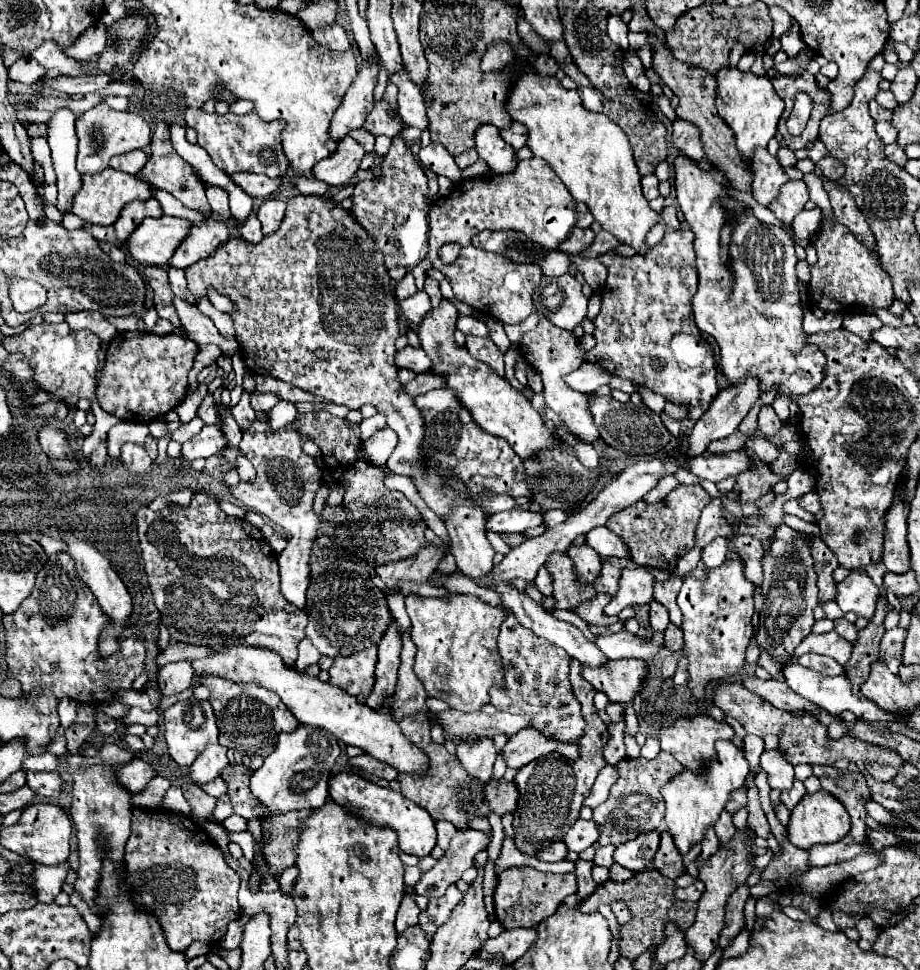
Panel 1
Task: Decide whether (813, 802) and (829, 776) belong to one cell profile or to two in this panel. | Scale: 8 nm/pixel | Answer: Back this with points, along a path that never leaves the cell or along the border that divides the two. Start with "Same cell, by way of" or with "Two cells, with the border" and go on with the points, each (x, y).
Two cells, with the border (822, 788), (827, 793), (833, 795), (833, 797), (836, 797), (845, 807), (850, 817), (850, 834)

